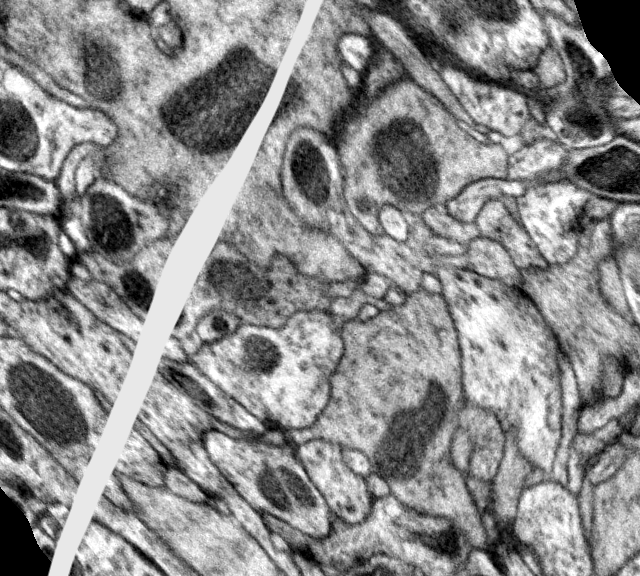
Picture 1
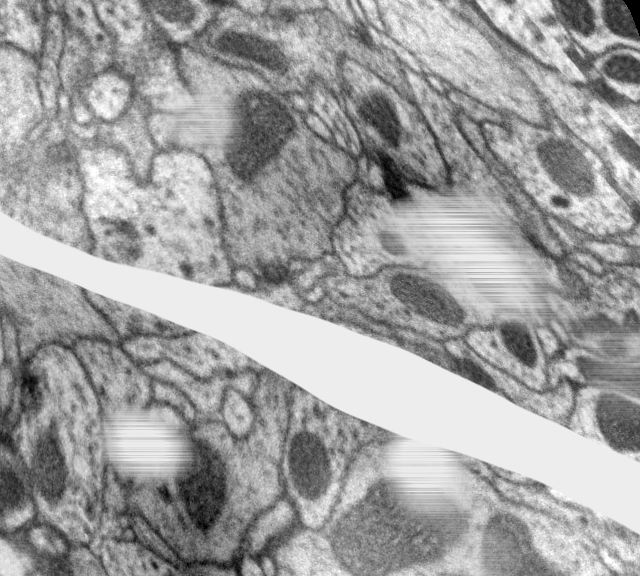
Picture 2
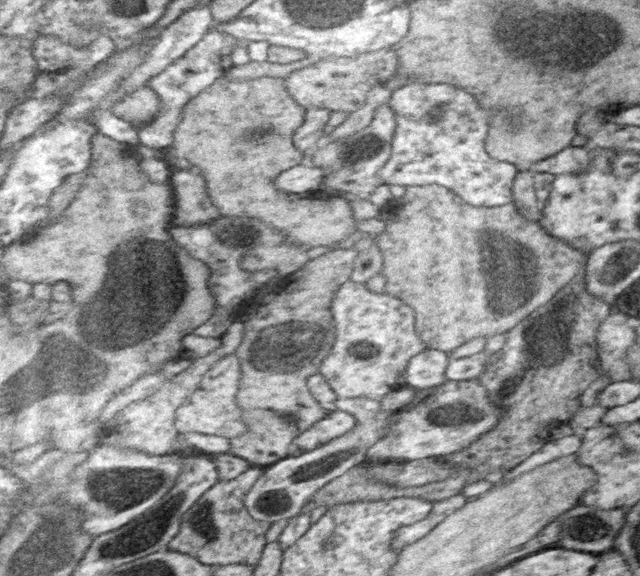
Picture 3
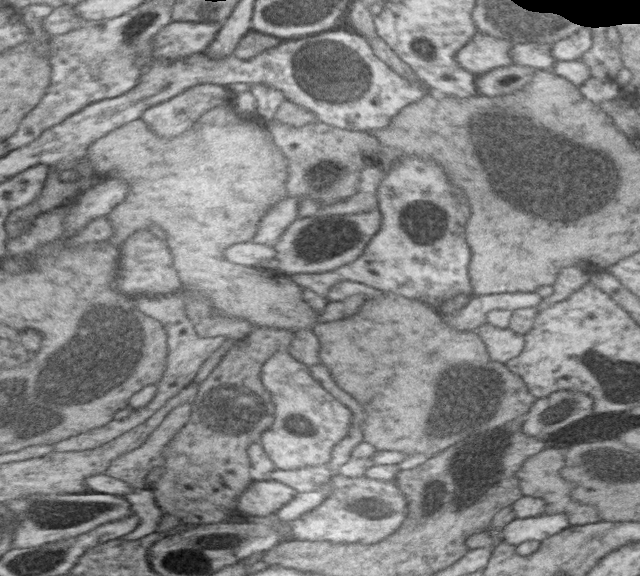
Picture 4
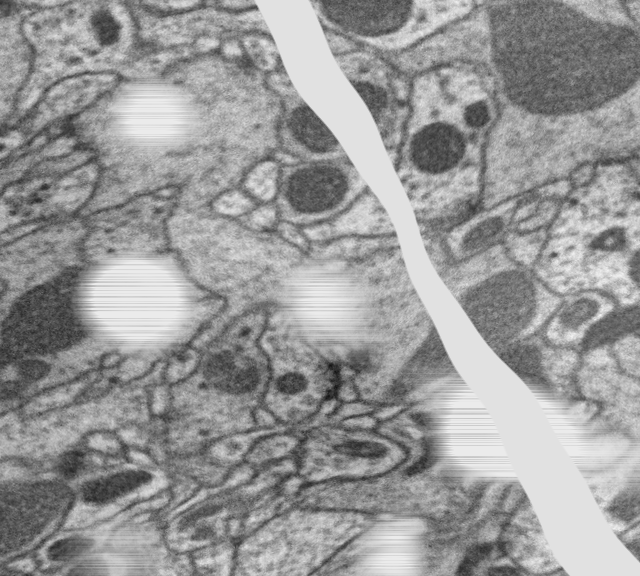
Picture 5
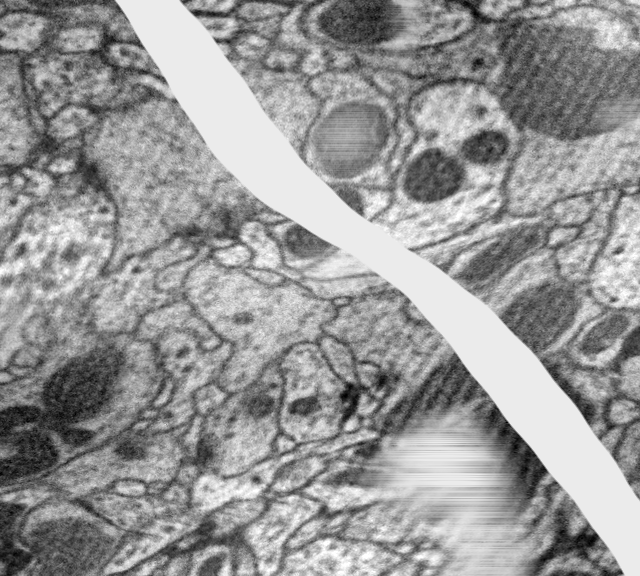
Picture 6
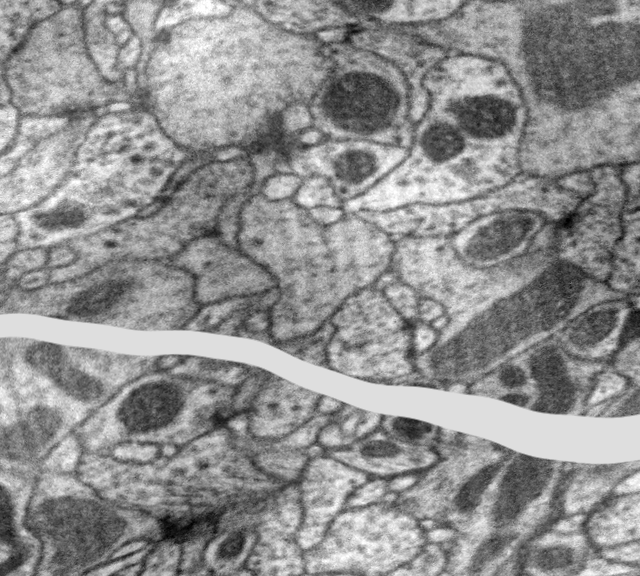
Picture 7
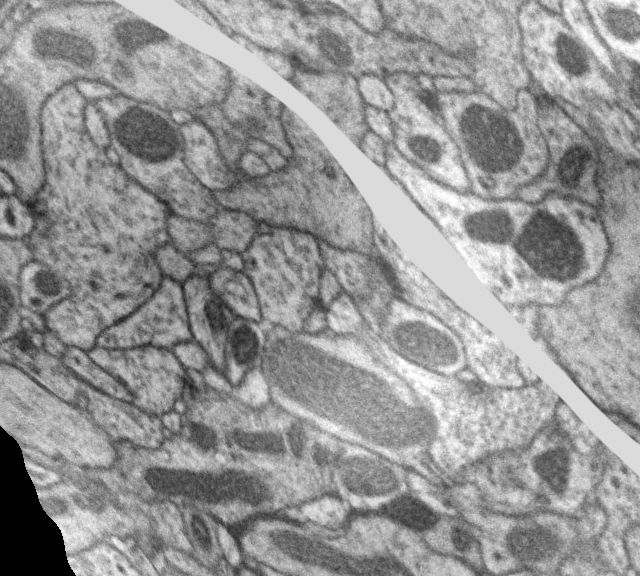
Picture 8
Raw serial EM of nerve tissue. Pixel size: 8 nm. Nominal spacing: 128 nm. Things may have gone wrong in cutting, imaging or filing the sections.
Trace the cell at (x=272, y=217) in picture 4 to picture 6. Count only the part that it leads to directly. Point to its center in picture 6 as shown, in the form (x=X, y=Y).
(x=253, y=235)

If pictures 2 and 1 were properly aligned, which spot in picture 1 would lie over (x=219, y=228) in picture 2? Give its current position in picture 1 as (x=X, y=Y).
(x=456, y=336)

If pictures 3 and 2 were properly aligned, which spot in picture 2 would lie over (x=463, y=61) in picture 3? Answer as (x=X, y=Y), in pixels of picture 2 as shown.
(x=54, y=288)

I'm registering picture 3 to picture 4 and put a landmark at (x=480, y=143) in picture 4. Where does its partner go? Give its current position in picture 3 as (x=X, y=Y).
(x=484, y=26)

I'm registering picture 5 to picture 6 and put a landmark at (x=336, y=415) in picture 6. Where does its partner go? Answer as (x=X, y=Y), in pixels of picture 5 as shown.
(x=313, y=393)

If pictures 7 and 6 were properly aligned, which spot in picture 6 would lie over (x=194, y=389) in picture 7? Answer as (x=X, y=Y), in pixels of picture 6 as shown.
(x=167, y=434)

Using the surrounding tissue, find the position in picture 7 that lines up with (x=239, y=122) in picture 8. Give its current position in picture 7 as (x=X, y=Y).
(x=220, y=297)

